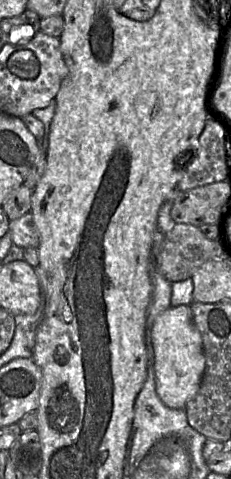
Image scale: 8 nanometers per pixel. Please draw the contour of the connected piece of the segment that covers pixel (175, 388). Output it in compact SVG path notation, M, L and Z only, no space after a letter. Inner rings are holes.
M189 305L169 307L154 320L151 330L154 350L156 393L171 409L184 409L198 392L205 370L202 337L192 319Z

